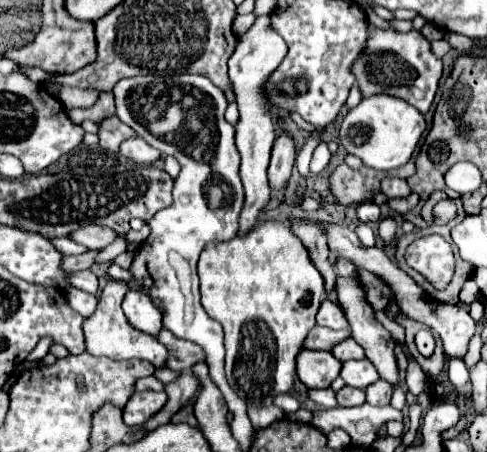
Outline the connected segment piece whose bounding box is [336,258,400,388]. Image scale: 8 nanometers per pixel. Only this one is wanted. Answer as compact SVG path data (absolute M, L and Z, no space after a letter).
M336 258L336 272L338 272L338 280L336 280L338 304L344 308L344 314L346 314L348 324L350 324L352 338L364 348L366 358L376 366L380 378L396 388L400 384L400 374L398 374L398 364L396 364L396 354L394 354L396 340L390 336L390 332L380 322L376 322L374 310L366 302L364 290L360 288L360 282L356 282L356 268L354 268L354 264L344 260L344 258Z

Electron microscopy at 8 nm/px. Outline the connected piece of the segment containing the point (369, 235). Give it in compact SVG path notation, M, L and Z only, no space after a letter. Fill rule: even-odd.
M360 224L354 232L356 232L356 236L360 236L364 246L372 246L374 244L374 232L372 232L372 228L368 224Z

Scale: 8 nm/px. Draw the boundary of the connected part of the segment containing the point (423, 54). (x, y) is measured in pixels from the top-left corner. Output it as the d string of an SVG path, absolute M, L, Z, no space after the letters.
M372 24L372 36L368 36L364 56L356 58L356 62L352 64L352 74L362 98L388 94L412 104L422 114L426 114L432 106L442 76L442 62L434 56L434 52L430 50L430 42L418 30L396 32L382 30Z

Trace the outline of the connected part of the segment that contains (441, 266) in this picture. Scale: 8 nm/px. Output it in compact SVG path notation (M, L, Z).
M438 234L414 240L406 250L406 262L424 274L438 290L446 288L454 274L452 246Z

